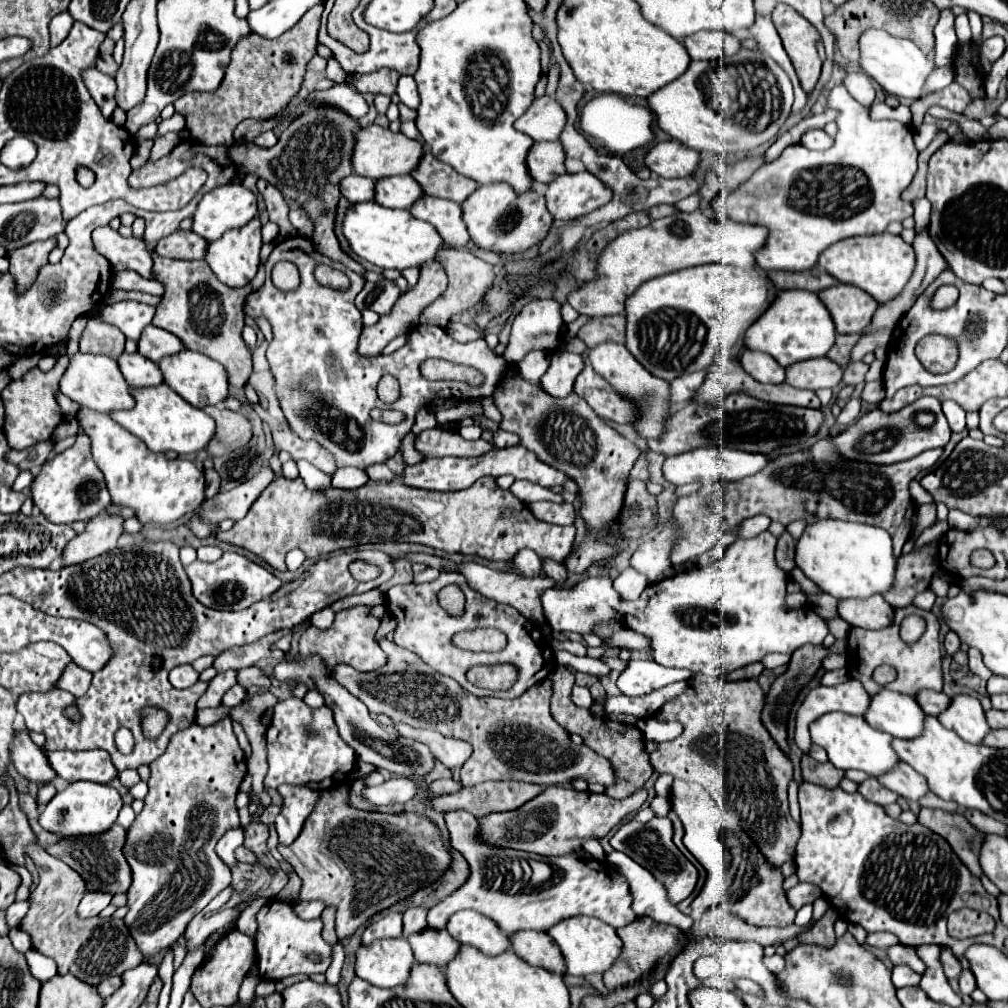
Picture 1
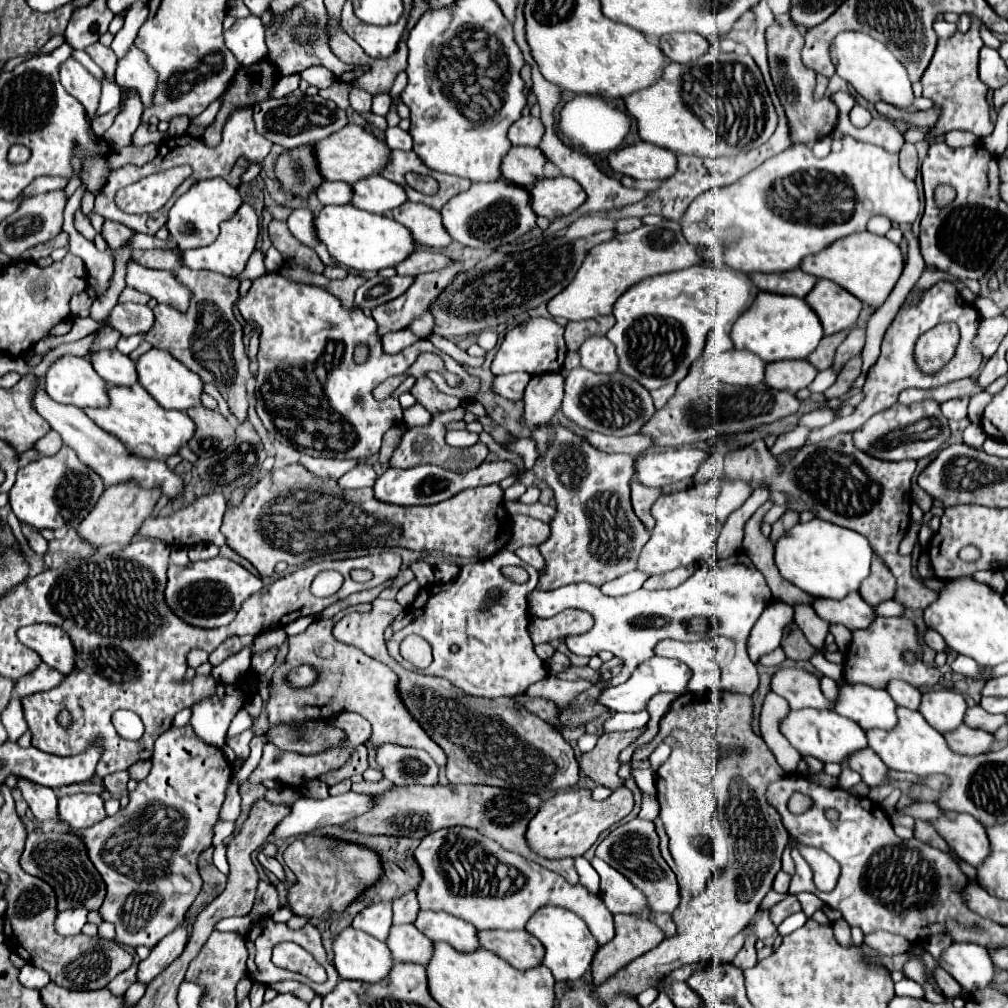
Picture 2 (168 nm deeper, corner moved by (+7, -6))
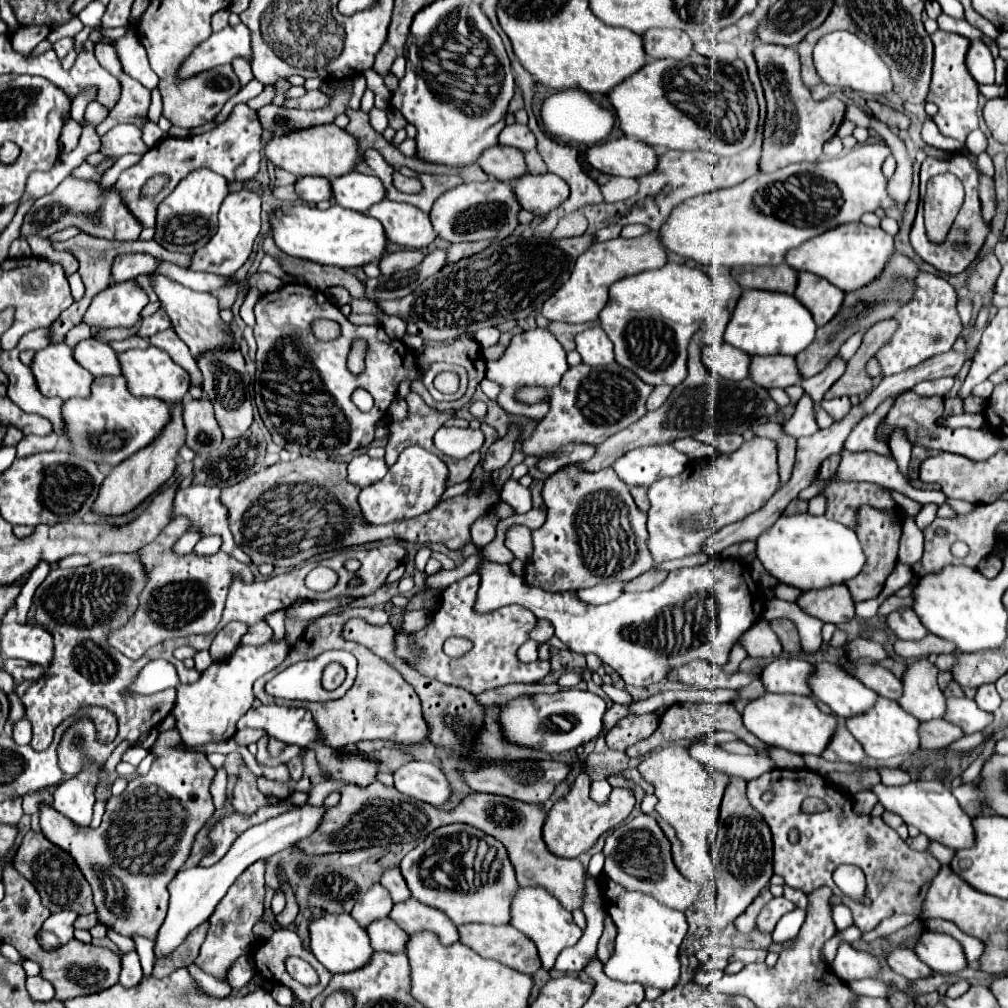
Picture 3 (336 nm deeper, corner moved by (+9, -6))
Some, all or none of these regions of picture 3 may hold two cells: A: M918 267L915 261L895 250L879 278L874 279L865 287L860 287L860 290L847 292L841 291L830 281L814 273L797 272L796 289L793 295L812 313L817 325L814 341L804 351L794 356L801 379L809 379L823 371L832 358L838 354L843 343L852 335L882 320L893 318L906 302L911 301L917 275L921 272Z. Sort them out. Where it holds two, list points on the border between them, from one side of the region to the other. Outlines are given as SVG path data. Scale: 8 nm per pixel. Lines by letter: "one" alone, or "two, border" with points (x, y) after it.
A: two, border (845, 292), (834, 316), (823, 325), (817, 327)

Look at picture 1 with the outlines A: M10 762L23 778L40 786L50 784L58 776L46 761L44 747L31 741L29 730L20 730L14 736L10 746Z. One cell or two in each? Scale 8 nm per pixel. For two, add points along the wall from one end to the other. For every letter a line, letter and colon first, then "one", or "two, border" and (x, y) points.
A: one

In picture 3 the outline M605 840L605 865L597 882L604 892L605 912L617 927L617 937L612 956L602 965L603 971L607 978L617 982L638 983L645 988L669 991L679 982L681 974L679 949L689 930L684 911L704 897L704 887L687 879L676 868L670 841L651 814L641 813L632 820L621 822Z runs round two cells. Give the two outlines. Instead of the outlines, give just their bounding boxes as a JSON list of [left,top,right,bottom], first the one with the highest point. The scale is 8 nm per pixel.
[[602,813,704,912],[598,874,689,991]]

